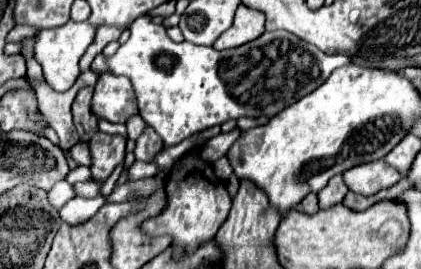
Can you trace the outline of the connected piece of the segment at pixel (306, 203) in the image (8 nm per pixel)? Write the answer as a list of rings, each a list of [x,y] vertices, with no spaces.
[[[310,193],[308,197],[304,197],[302,201],[300,201],[300,205],[296,205],[296,211],[302,211],[302,213],[316,213],[318,211],[318,197],[316,197],[316,193]]]

